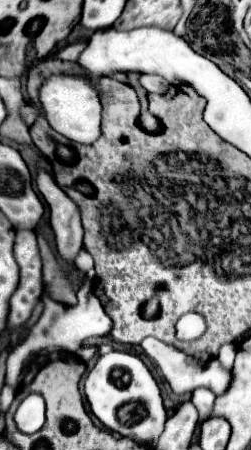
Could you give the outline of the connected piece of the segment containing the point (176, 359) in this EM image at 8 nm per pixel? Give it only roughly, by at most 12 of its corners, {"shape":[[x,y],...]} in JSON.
{"shape":[[153,337],[140,346],[173,391],[229,387],[232,371]]}

